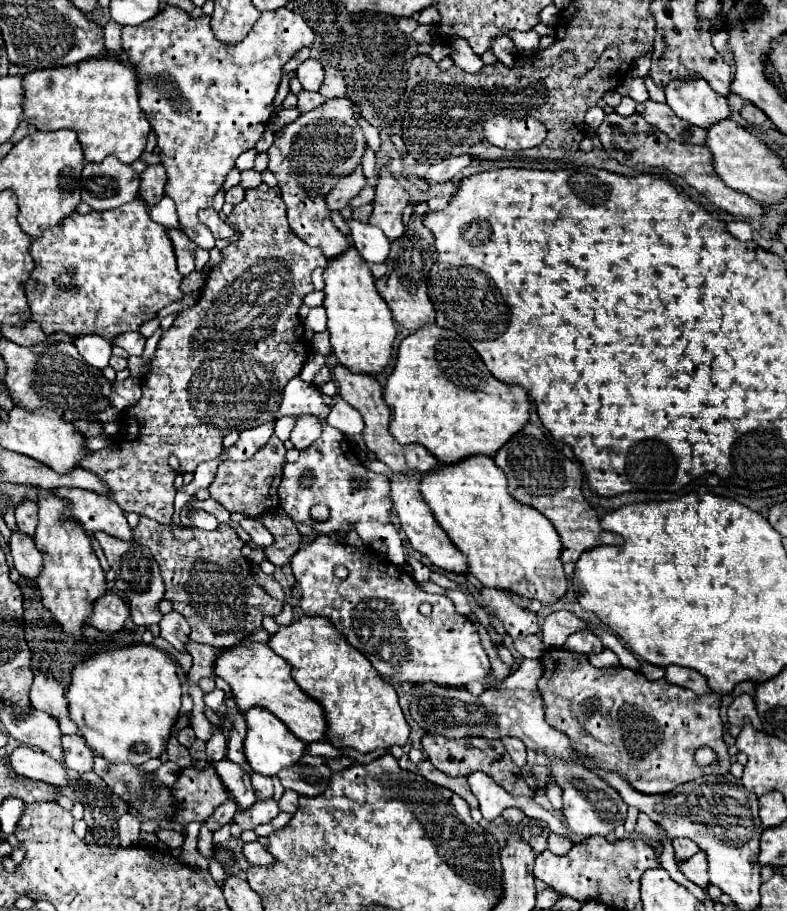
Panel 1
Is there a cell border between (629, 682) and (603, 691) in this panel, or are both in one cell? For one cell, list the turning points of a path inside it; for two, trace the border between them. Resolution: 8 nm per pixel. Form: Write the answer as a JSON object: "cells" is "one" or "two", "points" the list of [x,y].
{"cells":"one","points":[[616,684]]}

